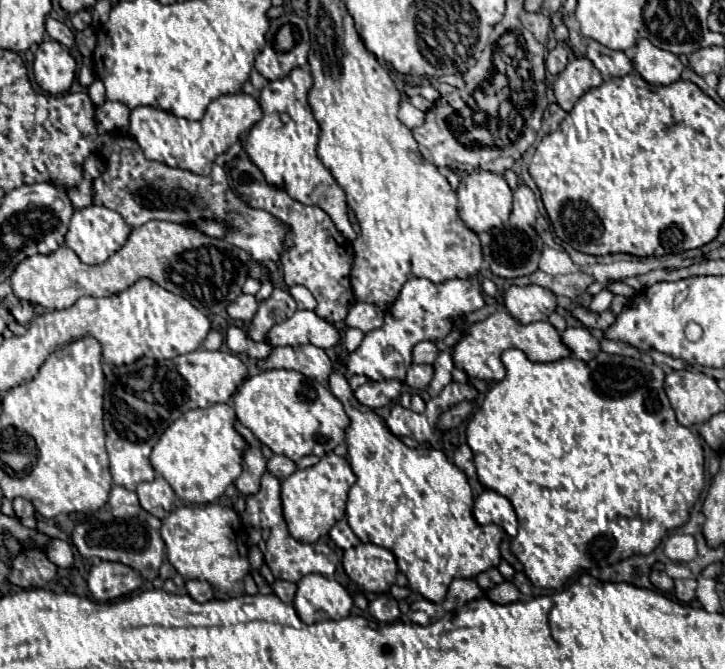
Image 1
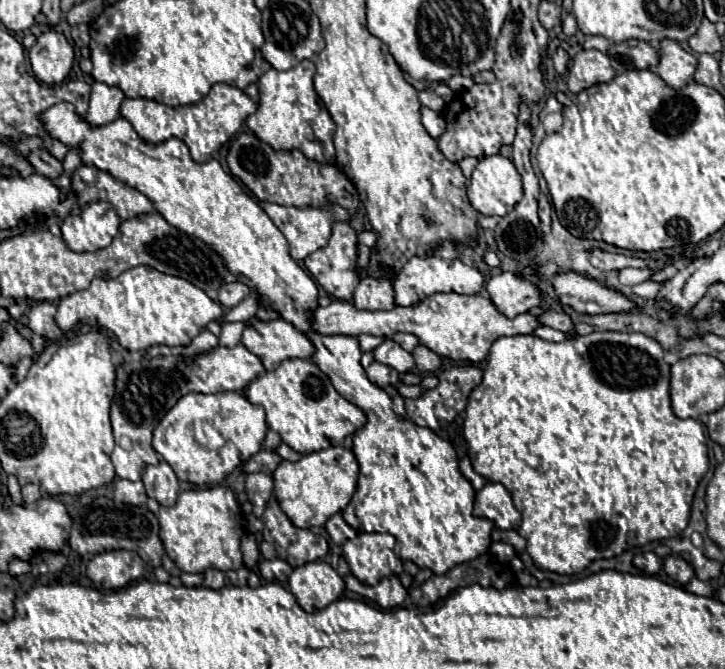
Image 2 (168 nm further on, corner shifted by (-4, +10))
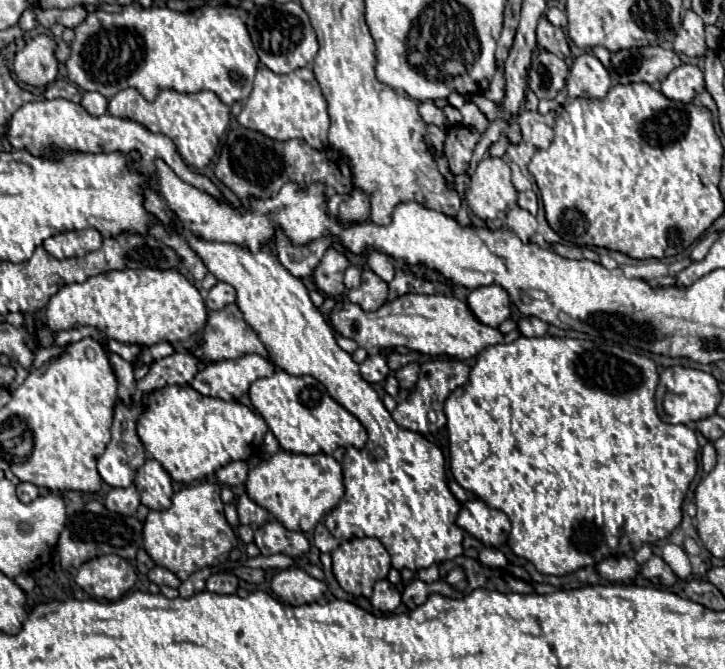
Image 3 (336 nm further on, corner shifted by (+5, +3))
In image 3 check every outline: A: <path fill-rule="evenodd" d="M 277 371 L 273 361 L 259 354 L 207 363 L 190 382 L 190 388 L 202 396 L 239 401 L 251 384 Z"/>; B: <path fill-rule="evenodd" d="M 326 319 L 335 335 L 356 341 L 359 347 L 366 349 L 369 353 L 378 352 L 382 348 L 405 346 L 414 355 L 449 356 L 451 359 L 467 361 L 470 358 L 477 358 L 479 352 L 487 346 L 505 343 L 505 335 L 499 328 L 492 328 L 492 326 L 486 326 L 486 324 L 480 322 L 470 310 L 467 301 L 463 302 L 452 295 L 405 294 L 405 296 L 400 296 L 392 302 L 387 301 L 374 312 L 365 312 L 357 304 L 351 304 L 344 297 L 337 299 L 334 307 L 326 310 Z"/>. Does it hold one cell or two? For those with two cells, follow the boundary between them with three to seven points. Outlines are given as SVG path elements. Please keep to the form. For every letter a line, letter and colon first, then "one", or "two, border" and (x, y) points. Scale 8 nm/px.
A: one
B: one

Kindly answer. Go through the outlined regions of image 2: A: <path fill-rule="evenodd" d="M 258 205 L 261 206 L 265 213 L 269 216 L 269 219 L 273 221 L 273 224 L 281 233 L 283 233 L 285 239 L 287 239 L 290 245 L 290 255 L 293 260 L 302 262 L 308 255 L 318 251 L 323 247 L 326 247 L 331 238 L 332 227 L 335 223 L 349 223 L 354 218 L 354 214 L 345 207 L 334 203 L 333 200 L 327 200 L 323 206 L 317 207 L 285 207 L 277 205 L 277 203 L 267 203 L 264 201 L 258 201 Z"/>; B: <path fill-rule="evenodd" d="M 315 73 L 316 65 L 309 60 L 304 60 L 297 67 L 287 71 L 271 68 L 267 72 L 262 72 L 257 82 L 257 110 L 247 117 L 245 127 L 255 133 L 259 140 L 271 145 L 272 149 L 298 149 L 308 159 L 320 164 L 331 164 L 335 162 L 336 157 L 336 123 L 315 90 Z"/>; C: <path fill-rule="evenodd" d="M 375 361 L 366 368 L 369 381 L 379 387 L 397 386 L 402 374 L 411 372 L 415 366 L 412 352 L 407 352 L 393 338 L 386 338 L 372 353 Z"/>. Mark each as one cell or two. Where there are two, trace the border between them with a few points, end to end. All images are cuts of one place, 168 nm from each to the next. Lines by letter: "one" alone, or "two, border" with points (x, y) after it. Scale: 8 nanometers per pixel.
A: one
B: one
C: two, border (375, 361), (388, 364), (400, 375)

